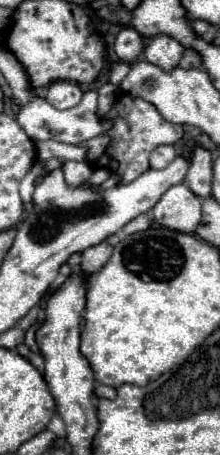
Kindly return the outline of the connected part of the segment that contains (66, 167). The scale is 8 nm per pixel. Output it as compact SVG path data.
M64 161L60 169L64 173L66 183L72 187L80 187L92 175L92 167L86 161Z

